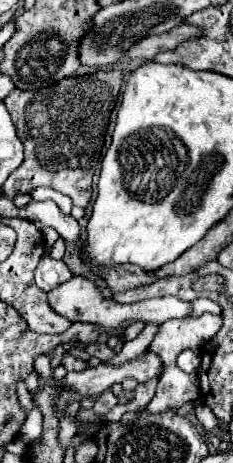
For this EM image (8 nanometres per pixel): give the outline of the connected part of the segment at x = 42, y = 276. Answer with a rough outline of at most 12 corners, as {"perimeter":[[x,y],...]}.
{"perimeter":[[45,254],[35,270],[43,292],[71,278],[63,260]]}

